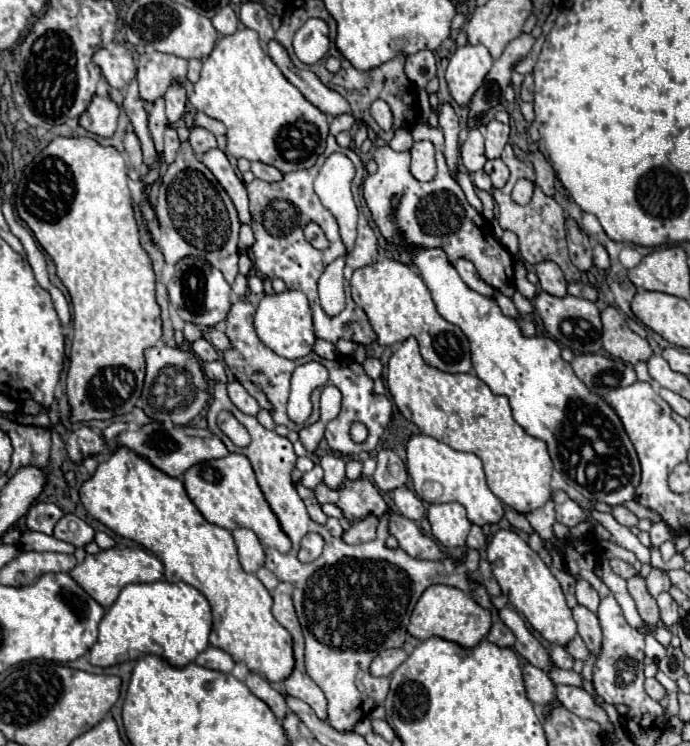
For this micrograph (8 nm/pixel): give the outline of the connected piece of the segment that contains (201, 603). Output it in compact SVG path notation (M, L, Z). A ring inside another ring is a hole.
M159 580L153 584L129 584L103 616L99 640L89 652L89 662L93 666L115 666L137 660L141 654L155 654L171 666L183 668L209 646L211 618L213 614L207 598L185 582L171 584Z

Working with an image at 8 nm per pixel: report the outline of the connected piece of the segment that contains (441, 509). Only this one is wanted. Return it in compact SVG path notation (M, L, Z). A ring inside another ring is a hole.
M431 504L427 510L427 520L431 524L431 534L445 548L465 546L471 522L467 520L465 508L461 504Z

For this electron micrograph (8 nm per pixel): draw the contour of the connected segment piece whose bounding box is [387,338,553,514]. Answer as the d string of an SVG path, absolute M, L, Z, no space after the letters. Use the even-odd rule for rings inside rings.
M407 338L389 358L387 364L387 388L393 396L395 406L399 412L413 422L421 434L433 436L439 442L445 442L453 450L461 452L473 452L483 460L483 470L487 476L487 486L489 490L509 508L527 514L537 508L541 508L549 498L551 498L551 472L553 472L553 462L547 452L547 444L539 438L533 438L517 426L517 422L511 416L509 400L505 396L497 396L489 390L487 384L483 384L477 376L473 374L449 374L441 372L433 366L427 366L419 354L419 346L415 338Z

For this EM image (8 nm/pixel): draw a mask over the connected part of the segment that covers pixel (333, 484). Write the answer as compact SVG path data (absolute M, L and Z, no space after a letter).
M325 454L321 460L319 460L319 466L323 468L325 472L325 484L329 488L337 488L341 486L343 478L345 478L345 462L341 456L337 454Z

